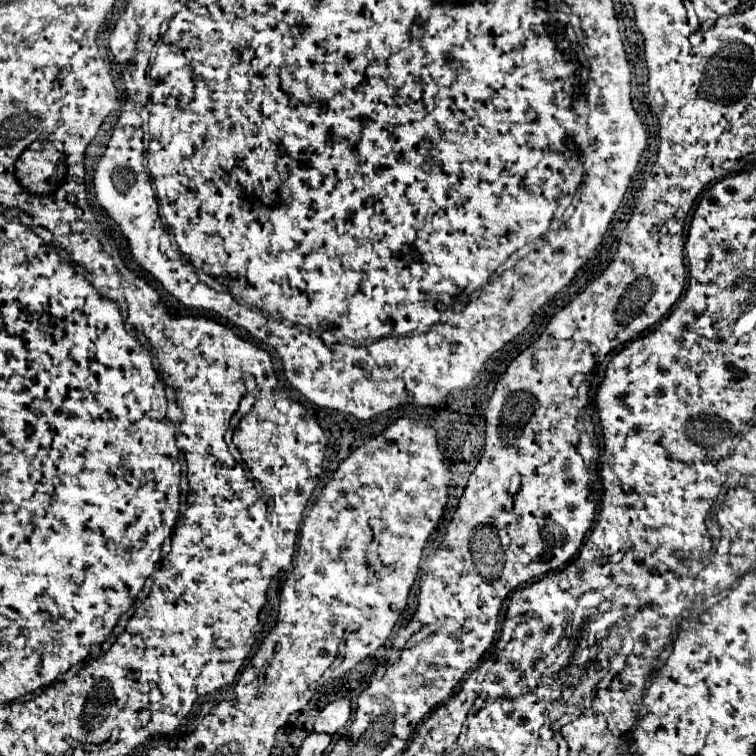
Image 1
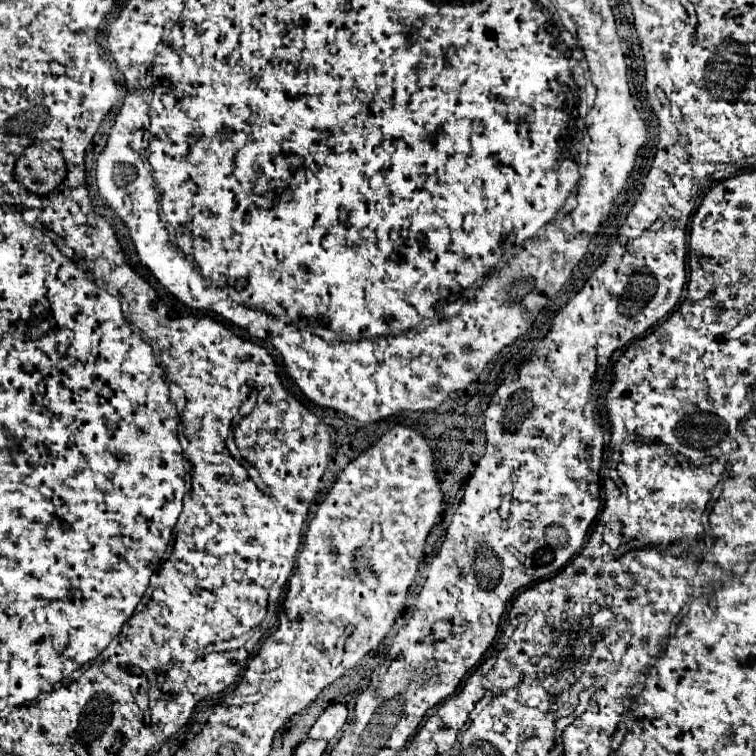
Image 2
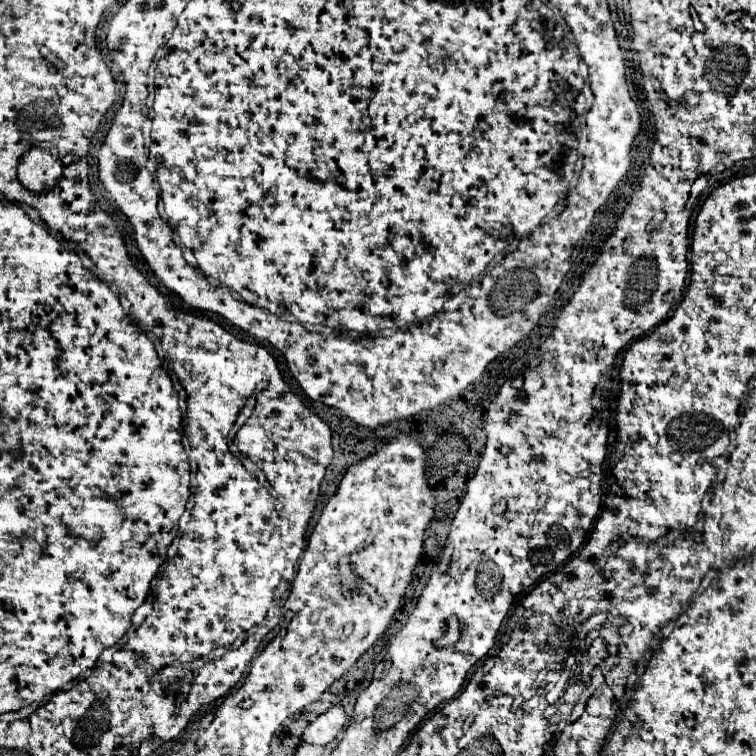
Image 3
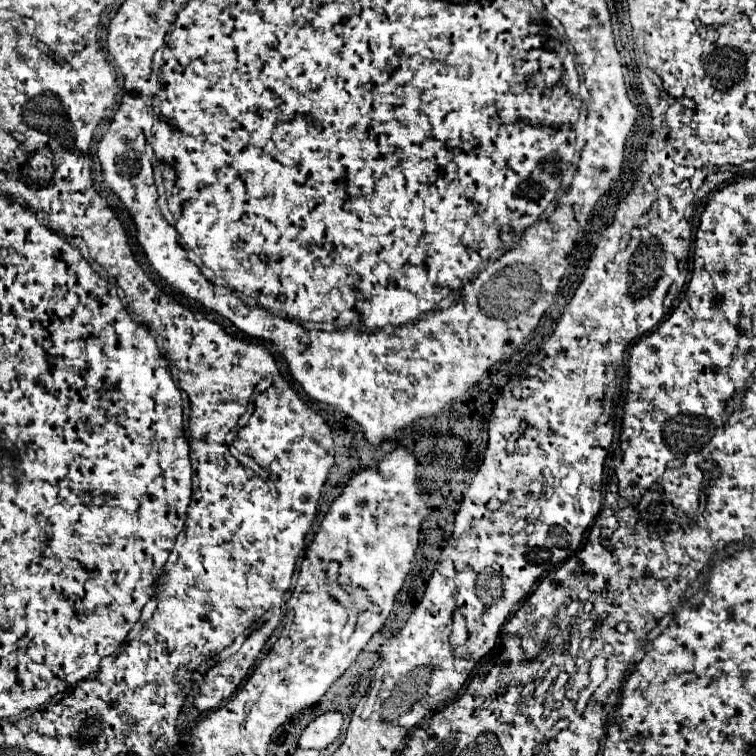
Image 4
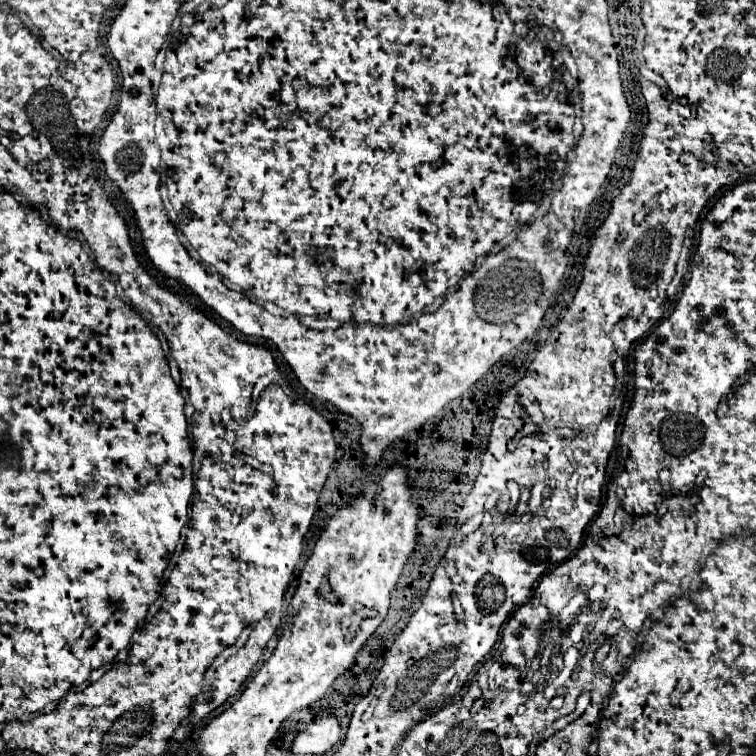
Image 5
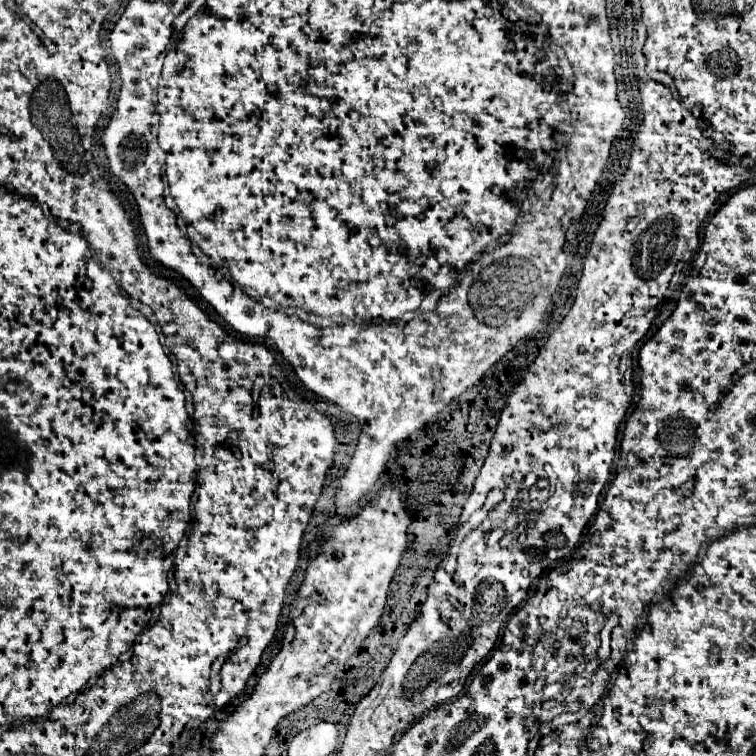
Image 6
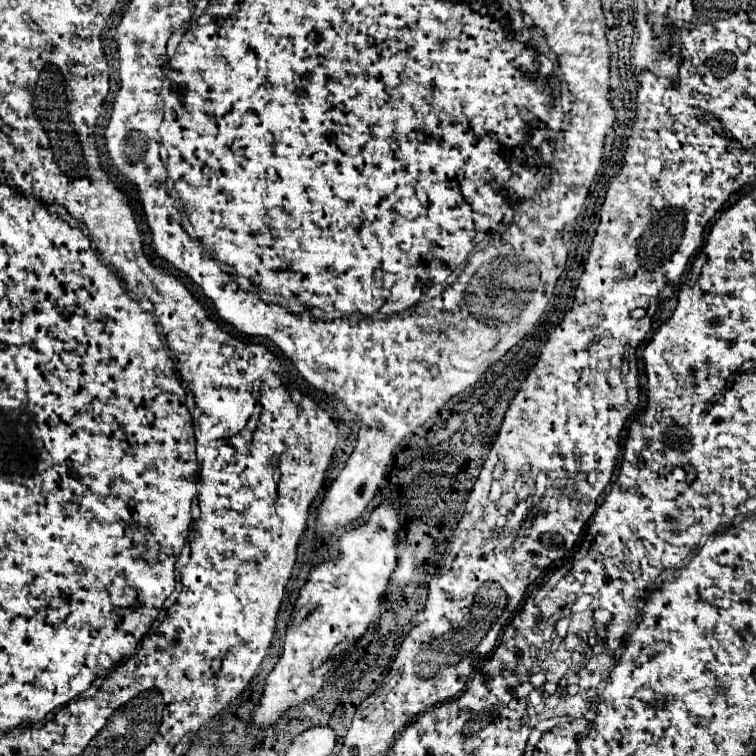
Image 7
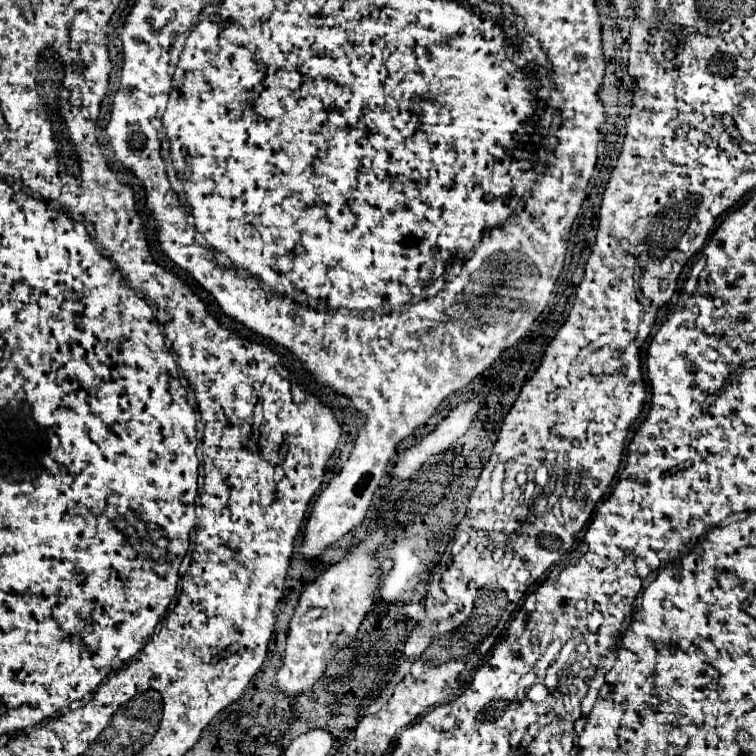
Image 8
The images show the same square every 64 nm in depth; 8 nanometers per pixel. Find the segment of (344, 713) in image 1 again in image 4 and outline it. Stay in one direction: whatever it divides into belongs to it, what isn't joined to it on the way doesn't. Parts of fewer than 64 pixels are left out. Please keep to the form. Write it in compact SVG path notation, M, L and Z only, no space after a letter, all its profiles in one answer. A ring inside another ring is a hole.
M336 710L326 712L322 716L318 716L314 722L310 722L298 744L300 748L316 748L316 750L324 750L326 746L330 746L342 732L342 724L344 724L344 716Z

